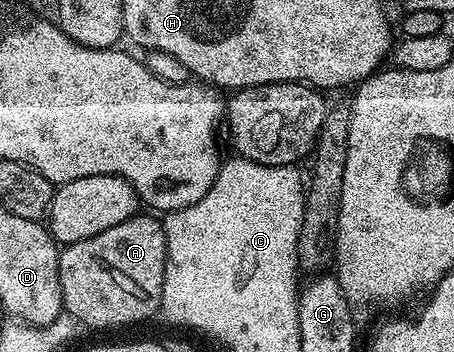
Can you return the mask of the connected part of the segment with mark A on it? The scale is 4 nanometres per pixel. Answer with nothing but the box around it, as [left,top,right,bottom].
[59,214,167,328]

